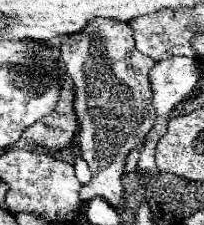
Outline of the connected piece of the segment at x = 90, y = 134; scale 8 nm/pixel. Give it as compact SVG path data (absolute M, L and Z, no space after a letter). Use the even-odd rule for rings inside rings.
M93 18L81 32L61 38L61 62L77 90L75 112L79 118L79 144L83 146L81 156L93 174L89 184L81 184L79 198L89 202L93 196L103 196L121 208L121 174L127 154L143 142L155 122L149 88L149 70L155 60L135 50L129 22Z

